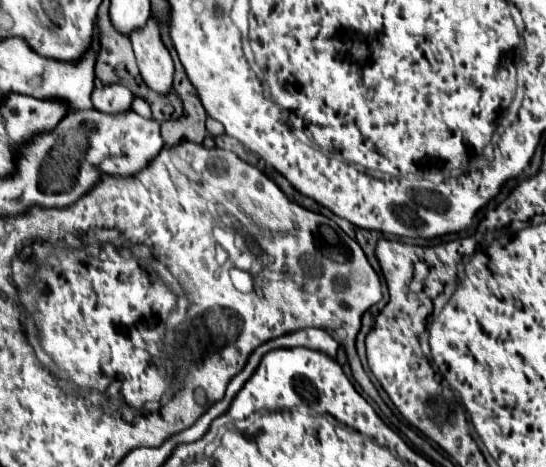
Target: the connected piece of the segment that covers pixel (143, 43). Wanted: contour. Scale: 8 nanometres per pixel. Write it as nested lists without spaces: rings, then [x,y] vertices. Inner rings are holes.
[[[151,16],[143,28],[131,32],[131,42],[145,84],[159,94],[167,94],[173,84],[173,60],[161,42],[159,22],[155,16]]]

